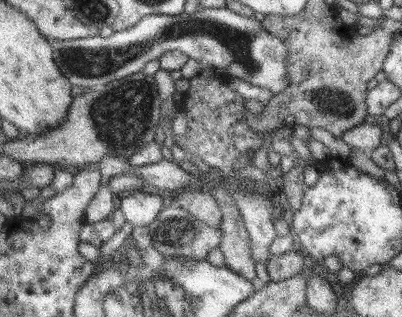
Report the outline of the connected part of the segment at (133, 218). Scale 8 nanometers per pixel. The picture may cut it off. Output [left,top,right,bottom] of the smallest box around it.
[117,191,164,226]

